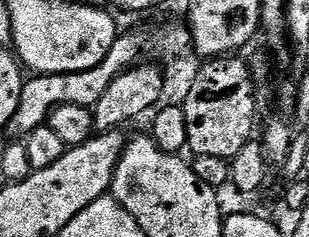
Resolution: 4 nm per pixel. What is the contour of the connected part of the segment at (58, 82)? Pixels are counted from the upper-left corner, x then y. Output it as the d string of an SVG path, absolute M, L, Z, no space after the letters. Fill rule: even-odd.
M121 36L118 40L116 37L110 43L107 58L103 58L103 62L99 62L99 66L95 66L91 70L68 72L67 74L51 74L50 76L37 74L32 78L26 79L19 98L19 113L42 112L42 117L47 118L59 106L64 104L96 108L99 98L103 98L107 86L111 86L113 79L119 74L123 74L126 68L134 67L142 59L141 51L144 48L145 40L141 36Z

